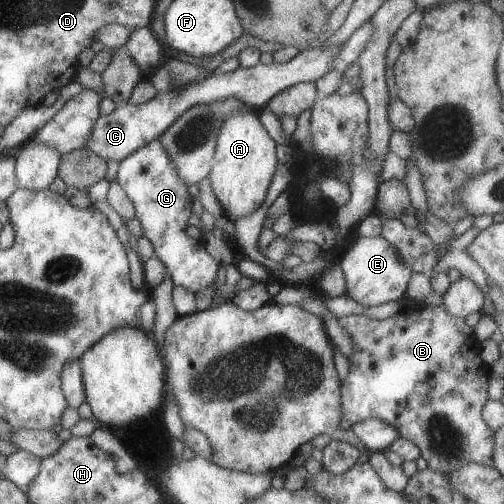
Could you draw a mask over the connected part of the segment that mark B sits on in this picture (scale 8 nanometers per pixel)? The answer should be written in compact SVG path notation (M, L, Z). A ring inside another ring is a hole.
M441 304L438 307L404 308L386 320L353 314L338 321L350 334L354 344L354 350L348 356L350 374L341 383L341 416L344 420L352 424L367 418L388 422L398 430L400 436L418 446L430 470L445 476L470 462L496 469L492 460L494 430L482 418L484 404L490 400L490 365L480 359L481 343L465 319L452 316Z

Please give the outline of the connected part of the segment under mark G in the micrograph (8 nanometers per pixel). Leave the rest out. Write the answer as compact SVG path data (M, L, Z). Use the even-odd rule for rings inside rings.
M160 138L152 140L121 160L116 181L133 202L135 217L141 222L144 235L153 244L155 256L166 264L173 284L186 287L194 293L215 286L221 263L206 251L204 240L196 240L187 234L189 224L185 217L192 210L189 185L180 180L176 166L166 154Z

